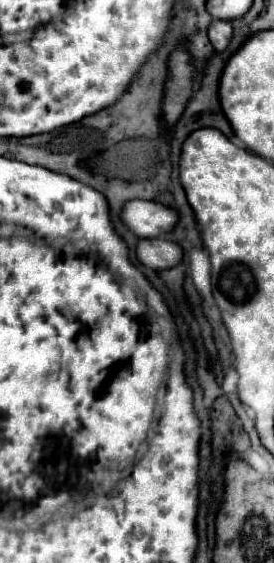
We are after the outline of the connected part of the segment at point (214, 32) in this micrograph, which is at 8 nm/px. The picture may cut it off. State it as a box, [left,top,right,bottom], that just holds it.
[209,20,233,52]

